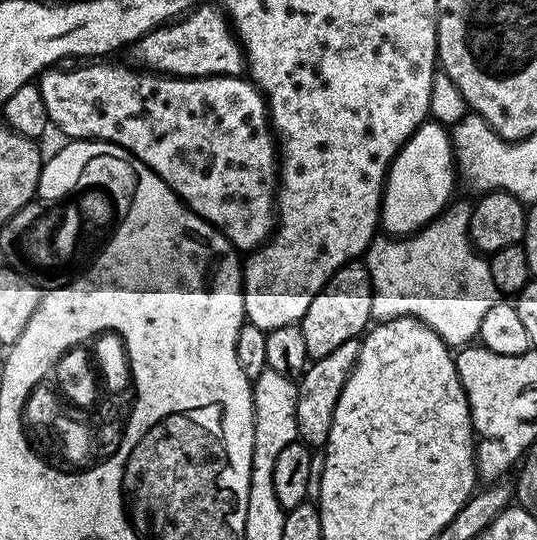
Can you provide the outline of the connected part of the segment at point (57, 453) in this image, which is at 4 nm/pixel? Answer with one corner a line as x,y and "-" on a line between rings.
109,329
102,335
85,337
75,343
57,349
57,354
49,359
46,370
36,381
25,389
23,394
21,421
24,425
25,447
31,447
39,459
47,459
47,463
55,463
59,471
63,467
75,467
75,475
84,476
91,472
97,462
95,453
105,449
107,455
118,456
126,440
127,432
134,420
134,410
137,406
137,377
132,365
133,349
125,345
125,341
117,333
117,329

